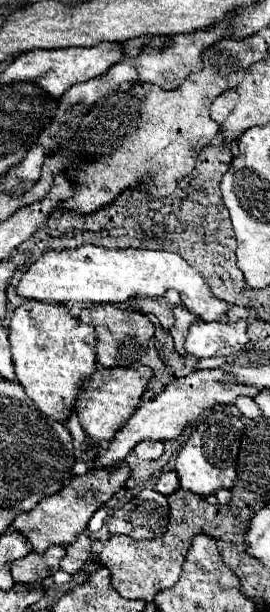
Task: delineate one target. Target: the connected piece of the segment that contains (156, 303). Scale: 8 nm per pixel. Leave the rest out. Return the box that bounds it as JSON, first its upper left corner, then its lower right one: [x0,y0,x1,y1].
[132,292,180,330]

